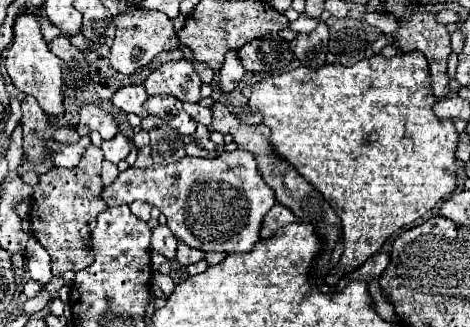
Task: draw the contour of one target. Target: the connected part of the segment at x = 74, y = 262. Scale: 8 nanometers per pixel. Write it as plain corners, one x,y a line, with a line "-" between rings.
90,143
76,167
50,169
46,175
40,177
38,185
34,187
30,205
30,225
54,225
50,233
44,233
44,237
36,235
36,239
52,257
54,275
62,275
64,271
80,271
94,259
90,251
90,231
94,229
98,213
108,209
108,205
100,197
102,161
104,161
102,149

